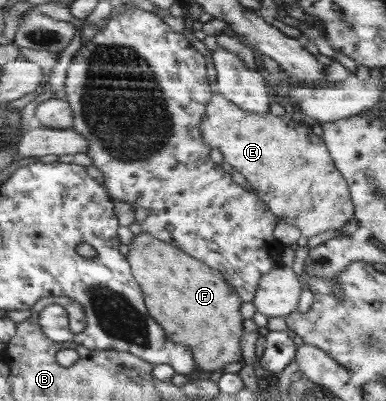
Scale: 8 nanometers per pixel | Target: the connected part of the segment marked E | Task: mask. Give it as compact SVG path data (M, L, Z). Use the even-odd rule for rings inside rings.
M214 93L200 129L203 141L223 153L224 161L247 179L280 222L295 225L303 237L341 228L356 215L348 182L332 160L327 143L311 127L293 121L290 112L281 117L251 113Z

